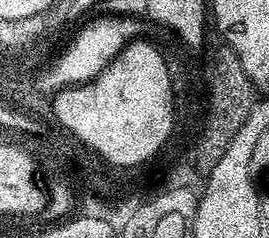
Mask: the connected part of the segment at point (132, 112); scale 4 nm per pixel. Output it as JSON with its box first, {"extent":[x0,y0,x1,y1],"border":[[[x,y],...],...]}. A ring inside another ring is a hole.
{"extent":[57,38,171,166],"border":[[[139,38],[120,49],[91,80],[62,89],[57,94],[57,110],[98,152],[107,152],[124,166],[143,164],[154,158],[155,151],[167,148],[163,136],[171,128],[171,88],[167,88],[163,60],[151,52],[150,42]]]}

